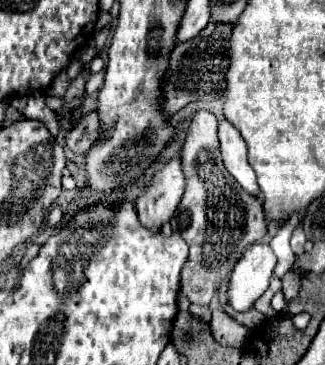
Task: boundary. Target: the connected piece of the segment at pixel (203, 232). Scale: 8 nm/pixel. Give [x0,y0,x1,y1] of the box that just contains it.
[171,110,267,306]

